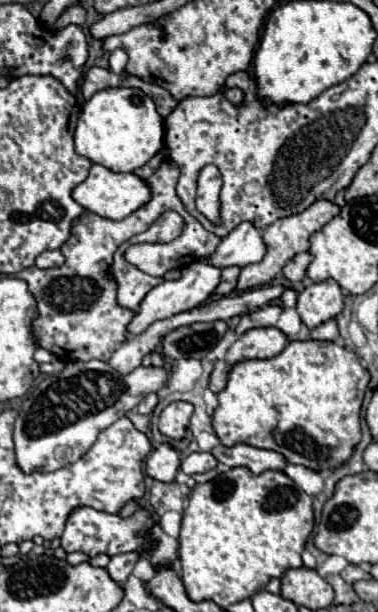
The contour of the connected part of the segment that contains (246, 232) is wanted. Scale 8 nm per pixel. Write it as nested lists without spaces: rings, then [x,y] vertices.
[[[240,223],[232,233],[228,233],[212,255],[212,265],[230,267],[230,265],[250,265],[258,263],[266,253],[262,231],[252,223]]]

